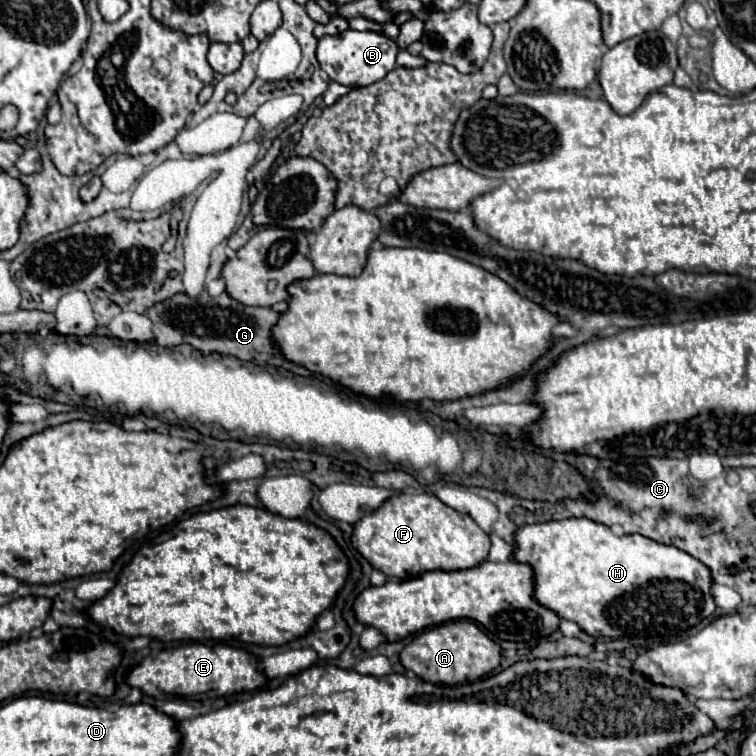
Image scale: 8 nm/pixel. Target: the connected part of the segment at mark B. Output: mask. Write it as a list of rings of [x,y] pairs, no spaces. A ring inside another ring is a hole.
[[[346,29],[340,35],[326,35],[318,41],[318,61],[322,71],[328,73],[332,81],[346,87],[366,87],[384,79],[396,67],[398,45],[394,39],[376,31],[354,31]]]

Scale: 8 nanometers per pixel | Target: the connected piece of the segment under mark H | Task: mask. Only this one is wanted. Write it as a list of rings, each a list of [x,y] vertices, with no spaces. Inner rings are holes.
[[[562,519],[562,521],[550,521],[550,523],[534,523],[534,525],[524,525],[520,529],[514,531],[514,551],[512,551],[514,559],[518,563],[526,563],[532,567],[534,571],[534,601],[542,603],[542,607],[550,607],[550,611],[554,611],[558,617],[574,621],[580,625],[582,631],[586,631],[590,637],[598,639],[598,637],[650,637],[650,639],[674,639],[680,633],[696,627],[702,619],[706,619],[708,615],[712,615],[716,611],[716,603],[712,599],[710,593],[710,569],[694,559],[692,555],[688,555],[686,551],[674,547],[674,545],[664,545],[658,543],[654,539],[646,539],[644,535],[614,535],[610,531],[610,527],[602,525],[602,523],[594,523],[590,519]]]

